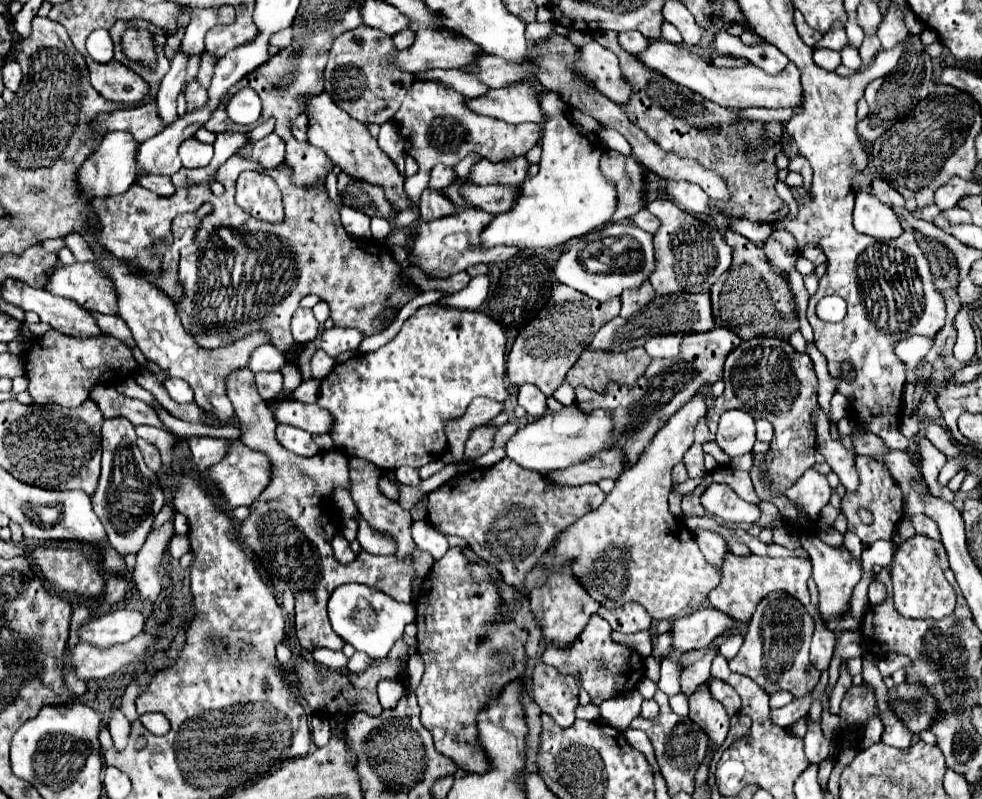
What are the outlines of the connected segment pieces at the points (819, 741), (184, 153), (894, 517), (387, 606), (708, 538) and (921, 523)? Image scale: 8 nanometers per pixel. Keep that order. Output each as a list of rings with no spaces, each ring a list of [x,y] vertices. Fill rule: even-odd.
[[[806,717],[806,721],[808,721],[808,733],[804,735],[804,749],[806,749],[806,757],[810,759],[810,763],[820,763],[822,759],[828,757],[830,741],[822,737],[820,727],[816,727],[816,723],[812,723],[810,717]]]
[[[188,139],[180,145],[180,159],[182,159],[182,165],[192,169],[192,167],[206,167],[212,159],[212,145],[206,145],[206,143],[200,143],[196,139]]]
[[[858,455],[856,457],[856,469],[860,473],[860,489],[856,493],[852,493],[852,495],[846,493],[844,499],[842,499],[842,513],[848,517],[848,531],[856,533],[862,539],[862,543],[874,543],[878,539],[892,541],[894,527],[904,515],[902,491],[900,491],[898,483],[894,481],[894,477],[890,475],[888,467],[882,461],[876,461],[874,457]],[[860,507],[872,511],[872,515],[874,515],[874,523],[872,525],[864,525],[860,521],[860,517],[858,517],[858,509]]]
[[[342,585],[330,597],[328,617],[338,637],[350,643],[356,651],[362,651],[372,659],[382,659],[390,653],[394,641],[402,639],[404,627],[416,617],[416,609],[410,603],[392,601],[392,597],[386,593],[380,593],[366,585]]]
[[[694,529],[692,531],[696,537],[696,543],[700,547],[700,551],[704,553],[704,559],[716,567],[718,575],[722,575],[722,563],[728,555],[728,547],[726,541],[718,535],[718,533],[710,533],[710,531],[702,531],[702,529]]]
[[[920,515],[920,517],[912,517],[912,523],[914,523],[914,529],[916,529],[918,535],[924,535],[924,537],[940,541],[940,529],[938,529],[934,519],[930,519],[926,515]]]

